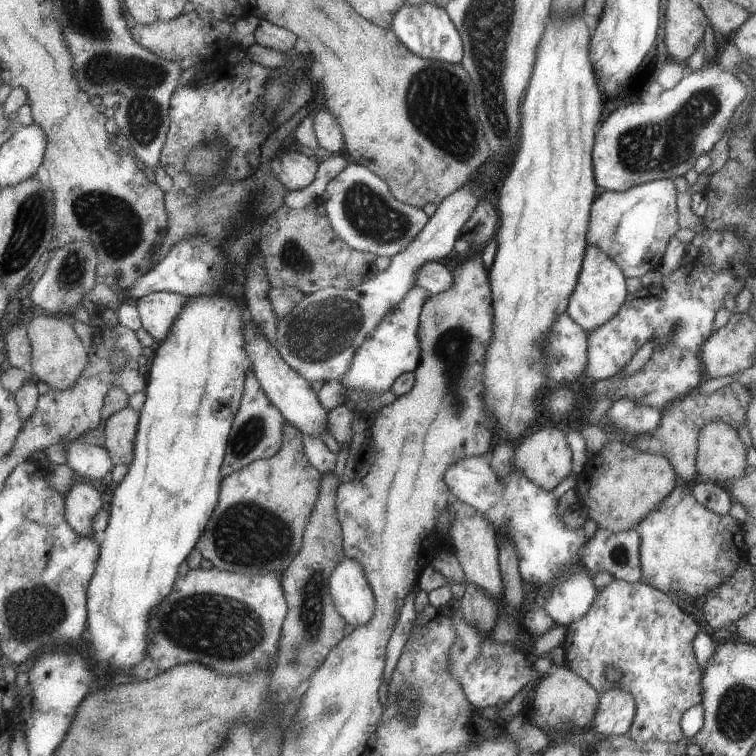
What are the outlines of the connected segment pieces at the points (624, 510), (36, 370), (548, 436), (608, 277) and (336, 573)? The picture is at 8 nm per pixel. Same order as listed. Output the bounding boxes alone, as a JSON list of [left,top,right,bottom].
[[577,439,678,534],[26,312,89,391],[512,423,573,491],[566,245,626,332],[330,558,375,625]]

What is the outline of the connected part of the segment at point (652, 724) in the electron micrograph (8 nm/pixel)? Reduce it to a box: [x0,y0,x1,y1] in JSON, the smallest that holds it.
[561,579,702,743]

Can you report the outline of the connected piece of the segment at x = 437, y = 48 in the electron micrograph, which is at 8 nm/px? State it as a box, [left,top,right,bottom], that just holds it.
[390,3,462,63]

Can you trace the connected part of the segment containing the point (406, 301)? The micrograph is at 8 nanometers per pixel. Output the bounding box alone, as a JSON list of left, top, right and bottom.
[338,285,428,393]

